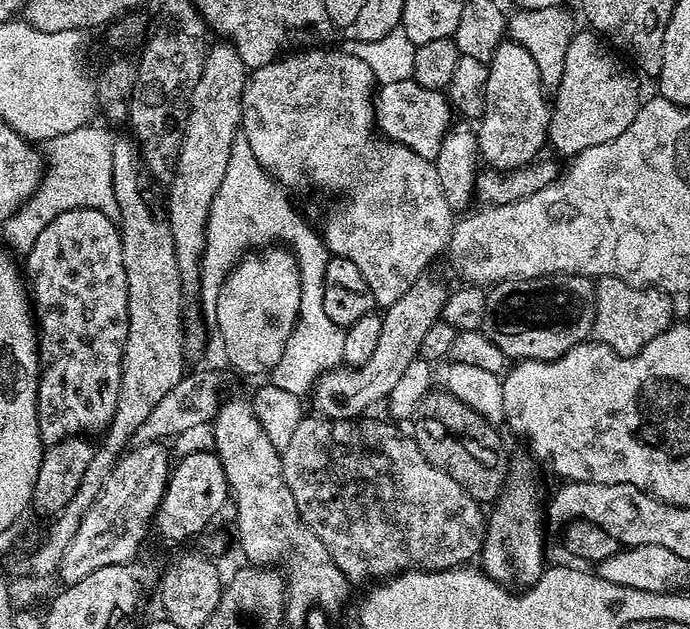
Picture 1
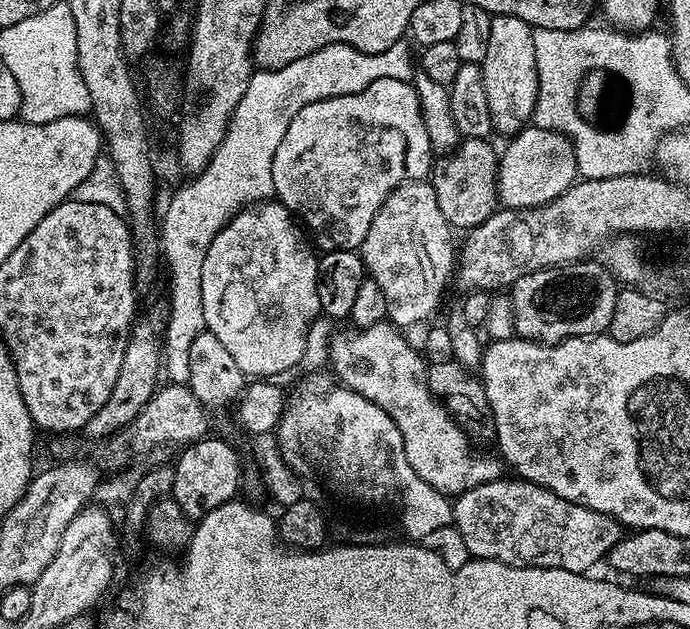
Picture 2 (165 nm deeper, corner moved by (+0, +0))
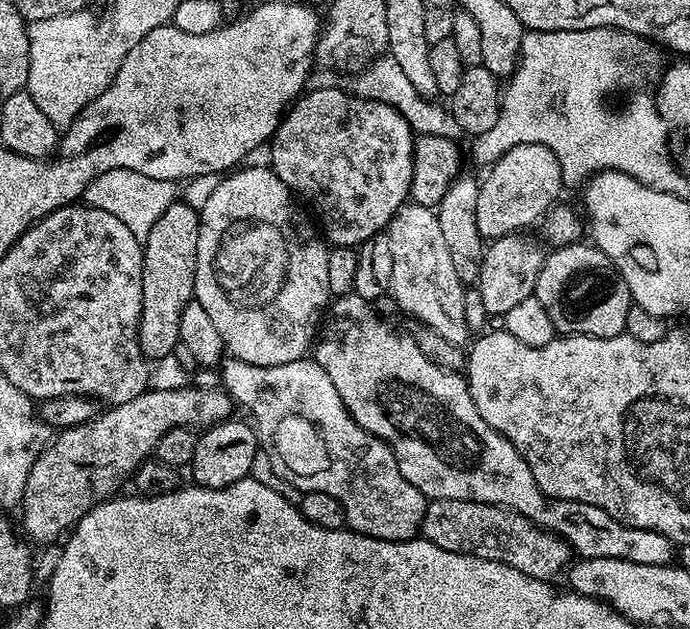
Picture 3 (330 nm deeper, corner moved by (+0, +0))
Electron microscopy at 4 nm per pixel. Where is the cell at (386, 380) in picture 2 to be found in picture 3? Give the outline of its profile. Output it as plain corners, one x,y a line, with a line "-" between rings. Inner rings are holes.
355,294
335,297
331,301
330,311
327,313
326,319
319,329
318,339
314,344
314,359
322,366
322,369
326,370
326,374
334,382
334,387
338,390
338,398
342,398
342,402
346,406
348,413
369,434
384,440
392,448
394,458
398,462
398,468
407,482
410,482
411,486
416,486
428,500
469,500
470,502
482,502
483,504
497,504
499,508
510,508
512,511
522,514
530,523
537,524
539,528
544,528
547,532
554,532
556,535
562,537
571,546
573,553
580,558
624,559
626,562
638,562
638,566
662,566
663,564
671,565
673,563
674,542
670,538
666,538
654,530
642,530
634,526
626,526
622,522
618,522
618,518
606,514
606,510
602,510
598,506
590,506
586,502
550,498
540,489
538,482
534,482
534,474
530,474
530,466
526,466
526,458
522,458
522,454
518,454
518,450
514,450
514,446
510,441
502,434
498,434
493,430
486,422
486,418
482,418
482,414
478,414
478,406
474,406
474,398
468,389
467,379
460,372
449,372
446,368
438,367
431,358
426,354
422,354
422,350
418,350
416,341
411,335
403,336
392,325
391,318
382,309
376,307
380,306
377,306
371,300

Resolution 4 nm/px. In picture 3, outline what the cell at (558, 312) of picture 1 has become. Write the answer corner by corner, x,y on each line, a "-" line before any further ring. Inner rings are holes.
577,242
561,248
552,248
545,255
534,295
545,308
546,314
552,319
557,333
577,336
610,338
621,335
626,326
626,316
630,314
630,310
634,306
630,290
626,286
622,274
612,265
612,259
588,242

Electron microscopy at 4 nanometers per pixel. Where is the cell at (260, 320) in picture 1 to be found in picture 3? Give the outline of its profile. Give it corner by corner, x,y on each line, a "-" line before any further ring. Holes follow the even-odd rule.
247,167
241,172
233,171
233,176
225,175
225,180
221,179
210,194
206,206
199,209
194,299
206,309
206,314
210,314
218,334
222,334
225,349
233,357
254,366
282,366
306,356
329,307
330,293
326,282
329,245
322,239
317,225
300,213
297,197
271,167

